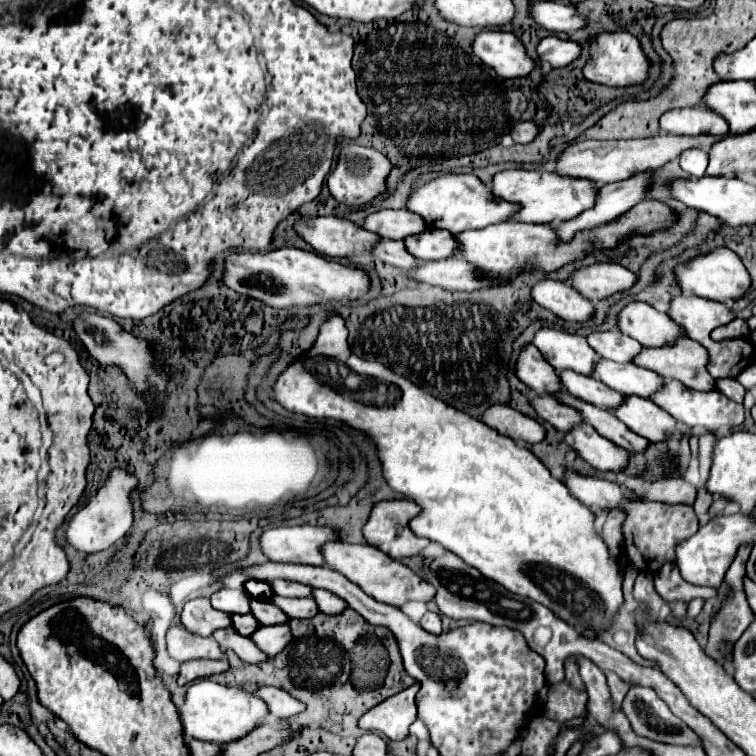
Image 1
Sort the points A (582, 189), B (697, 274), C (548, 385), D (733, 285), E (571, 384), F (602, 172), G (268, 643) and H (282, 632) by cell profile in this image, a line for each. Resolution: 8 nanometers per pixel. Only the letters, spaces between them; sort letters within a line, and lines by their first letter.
A
B D
C
E
F
G H

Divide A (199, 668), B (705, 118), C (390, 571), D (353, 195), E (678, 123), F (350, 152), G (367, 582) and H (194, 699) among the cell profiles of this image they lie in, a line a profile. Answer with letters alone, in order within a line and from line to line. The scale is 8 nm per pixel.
A
B E
C G
D F
H

